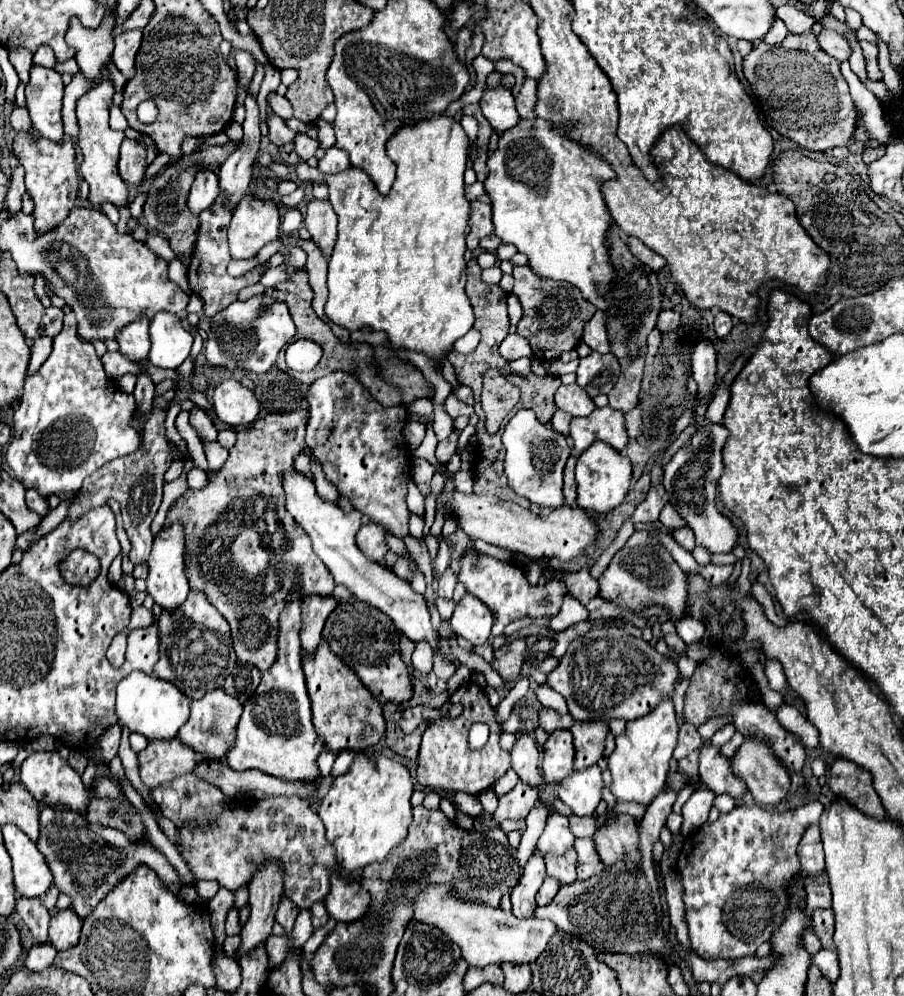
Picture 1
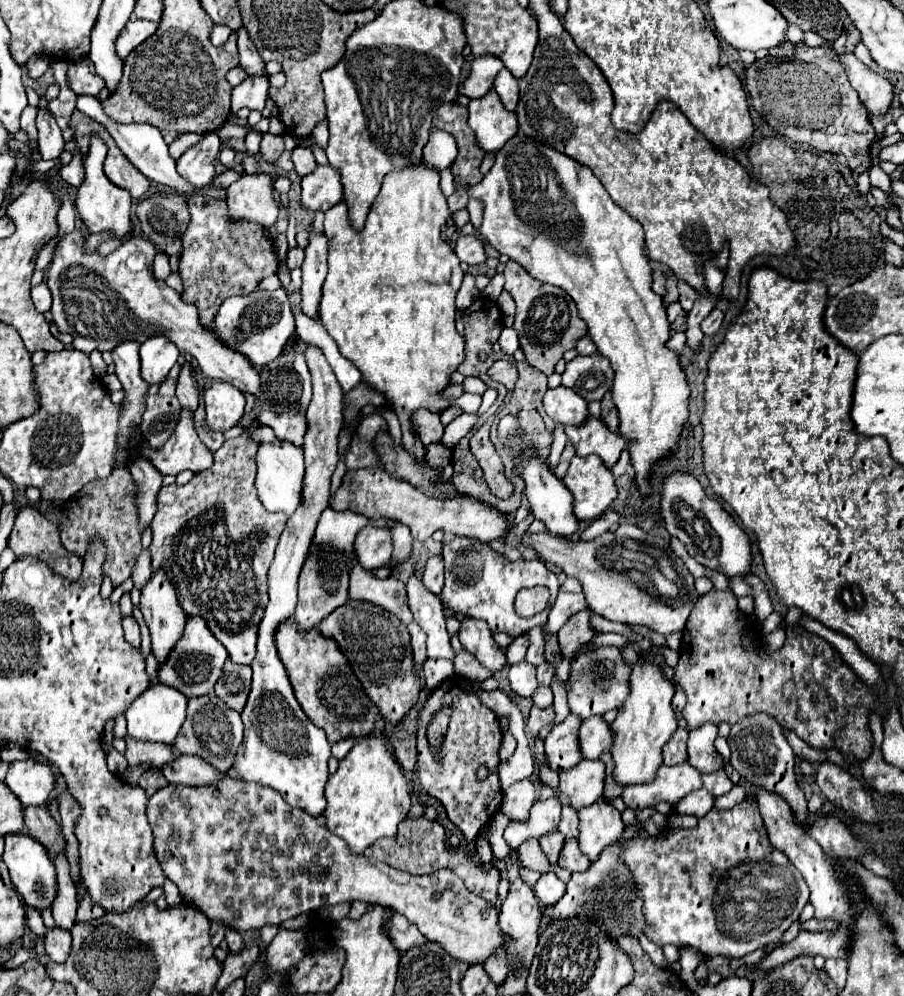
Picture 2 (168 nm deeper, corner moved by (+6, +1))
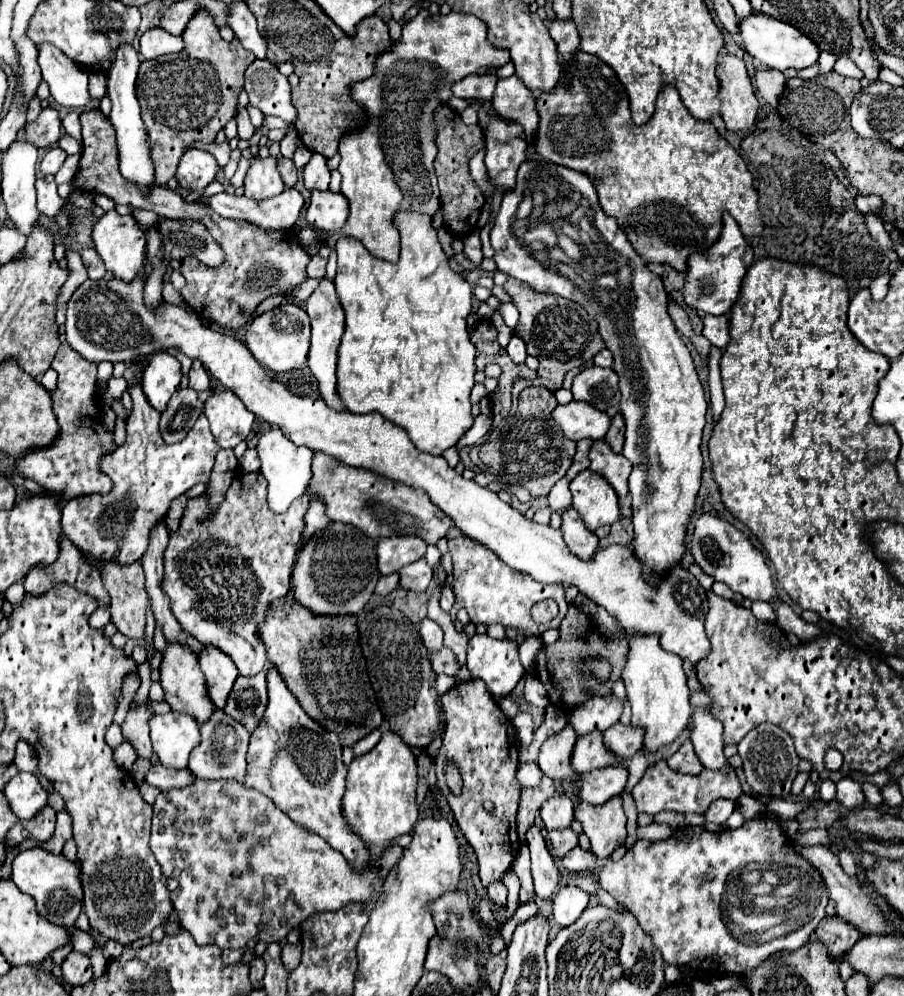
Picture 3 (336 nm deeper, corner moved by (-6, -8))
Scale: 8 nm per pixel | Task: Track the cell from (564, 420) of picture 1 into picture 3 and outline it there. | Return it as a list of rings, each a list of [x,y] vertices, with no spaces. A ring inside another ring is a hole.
[[[561,478],[553,490],[549,492],[549,508],[553,512],[563,512],[565,508],[571,506],[571,492],[569,492],[569,480],[567,478]]]

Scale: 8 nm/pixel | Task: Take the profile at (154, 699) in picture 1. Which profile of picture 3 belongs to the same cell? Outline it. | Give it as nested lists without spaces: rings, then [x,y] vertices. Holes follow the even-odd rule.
[[[171,710],[163,716],[153,716],[149,728],[159,762],[169,768],[187,768],[189,754],[199,744],[199,726],[195,718]]]

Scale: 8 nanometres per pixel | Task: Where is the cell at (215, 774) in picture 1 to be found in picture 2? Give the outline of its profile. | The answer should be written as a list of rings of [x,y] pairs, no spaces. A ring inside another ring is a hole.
[[[177,755],[171,763],[161,767],[163,775],[169,783],[183,783],[183,785],[207,785],[209,781],[219,781],[223,773],[211,769],[201,757],[191,755]]]

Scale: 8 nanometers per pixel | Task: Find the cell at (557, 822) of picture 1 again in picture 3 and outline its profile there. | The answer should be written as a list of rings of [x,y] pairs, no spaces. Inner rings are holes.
[[[557,784],[557,792],[553,798],[549,798],[543,806],[541,806],[541,820],[547,828],[547,832],[551,830],[563,830],[569,828],[571,820],[573,820],[573,802],[569,796],[565,796],[561,784]]]

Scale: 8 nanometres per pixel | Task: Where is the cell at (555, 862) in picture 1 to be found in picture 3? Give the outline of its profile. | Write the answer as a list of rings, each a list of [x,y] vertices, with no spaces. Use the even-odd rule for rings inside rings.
[[[567,828],[567,830],[553,830],[549,832],[549,840],[551,840],[551,846],[553,846],[553,852],[563,858],[569,850],[573,850],[577,846],[577,834]]]

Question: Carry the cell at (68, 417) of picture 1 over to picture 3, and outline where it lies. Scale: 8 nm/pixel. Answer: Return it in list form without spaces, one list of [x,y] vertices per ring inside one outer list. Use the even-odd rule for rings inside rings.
[[[65,334],[59,336],[61,348],[51,364],[59,372],[57,388],[53,390],[53,400],[55,400],[55,416],[59,420],[59,436],[45,448],[33,448],[27,450],[23,456],[17,458],[15,468],[17,474],[25,480],[33,480],[39,486],[47,490],[51,496],[59,496],[63,502],[77,498],[77,496],[89,496],[89,494],[107,494],[111,492],[111,478],[99,470],[101,458],[111,454],[117,444],[115,436],[111,430],[103,426],[101,420],[101,432],[97,432],[91,424],[85,424],[85,418],[97,418],[99,406],[97,400],[97,364],[87,362],[81,358],[71,346],[67,344]]]

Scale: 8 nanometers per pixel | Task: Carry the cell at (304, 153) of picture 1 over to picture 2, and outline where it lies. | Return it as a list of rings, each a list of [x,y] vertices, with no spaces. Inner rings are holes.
[[[295,147],[293,149],[293,163],[295,163],[295,171],[303,177],[303,175],[309,175],[317,163],[315,163],[315,157],[313,157],[313,151],[309,147]]]

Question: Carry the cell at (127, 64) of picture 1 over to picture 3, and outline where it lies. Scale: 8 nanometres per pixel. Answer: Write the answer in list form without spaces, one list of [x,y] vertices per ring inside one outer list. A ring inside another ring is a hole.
[[[151,28],[141,34],[139,38],[139,54],[145,60],[163,56],[163,54],[173,54],[183,48],[181,36],[173,36],[165,32],[163,28]]]

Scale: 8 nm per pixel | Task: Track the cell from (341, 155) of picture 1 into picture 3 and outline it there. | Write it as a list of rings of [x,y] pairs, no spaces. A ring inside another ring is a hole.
[[[313,190],[307,208],[307,222],[319,232],[341,232],[349,216],[349,202],[341,192]]]

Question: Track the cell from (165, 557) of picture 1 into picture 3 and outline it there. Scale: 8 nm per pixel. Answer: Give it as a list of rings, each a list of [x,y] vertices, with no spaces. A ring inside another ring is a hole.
[[[167,642],[163,658],[161,658],[161,684],[165,690],[165,700],[169,702],[169,706],[173,710],[195,716],[199,724],[209,720],[209,716],[213,714],[213,704],[207,696],[205,678],[203,678],[203,672],[199,670],[197,656],[191,654],[191,650],[187,650],[187,646],[171,646],[171,642]]]

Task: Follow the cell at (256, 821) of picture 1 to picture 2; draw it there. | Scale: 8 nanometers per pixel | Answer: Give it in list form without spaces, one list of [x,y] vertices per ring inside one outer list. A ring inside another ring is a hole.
[[[223,777],[211,785],[201,785],[201,787],[191,787],[191,785],[165,785],[161,787],[149,801],[147,801],[147,819],[149,825],[153,829],[153,849],[155,855],[161,863],[161,869],[165,873],[167,879],[171,879],[177,887],[179,887],[179,895],[185,901],[191,901],[197,911],[201,911],[209,921],[221,923],[225,925],[225,929],[235,929],[235,931],[259,931],[265,925],[281,925],[283,921],[297,917],[301,913],[307,911],[315,911],[319,907],[329,907],[329,905],[337,905],[337,903],[345,903],[345,901],[365,901],[365,903],[383,903],[387,907],[391,907],[393,911],[405,915],[411,923],[415,923],[419,927],[419,931],[429,939],[439,943],[447,953],[451,953],[455,959],[459,961],[467,961],[469,965],[475,963],[483,963],[497,947],[505,947],[505,937],[503,933],[499,933],[499,925],[497,925],[497,909],[485,901],[483,897],[469,893],[463,885],[463,881],[451,871],[451,869],[437,869],[429,875],[411,875],[407,871],[397,871],[393,867],[389,867],[387,863],[369,859],[365,855],[355,855],[349,851],[347,843],[339,837],[335,837],[321,819],[311,819],[311,815],[303,813],[301,809],[295,809],[291,805],[287,805],[283,801],[283,797],[279,797],[279,793],[275,793],[273,789],[263,789],[263,785],[255,785],[255,783],[245,783],[241,779],[233,779],[233,777]]]

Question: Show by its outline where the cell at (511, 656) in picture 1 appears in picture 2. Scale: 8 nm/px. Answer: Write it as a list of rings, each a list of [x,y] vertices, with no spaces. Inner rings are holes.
[[[467,651],[455,653],[453,667],[455,667],[455,673],[457,673],[457,675],[463,675],[463,677],[467,677],[467,679],[471,679],[471,681],[479,681],[479,683],[481,683],[483,679],[487,679],[487,677],[493,675],[493,673],[487,673],[487,669],[479,667],[477,661],[475,661],[475,657],[471,657]]]

